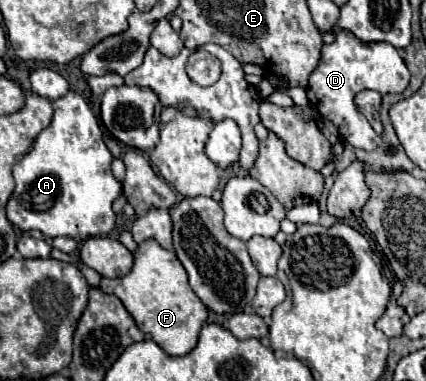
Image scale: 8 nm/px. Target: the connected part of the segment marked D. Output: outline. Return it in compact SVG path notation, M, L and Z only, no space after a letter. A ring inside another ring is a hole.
M338 31L330 45L322 47L322 59L308 79L308 101L314 113L338 127L340 137L352 147L372 151L380 145L380 135L374 133L372 125L362 117L354 105L354 95L364 89L374 89L378 93L402 93L408 87L410 71L404 65L398 49L390 43L364 43L350 31ZM376 135L376 145L374 145Z

